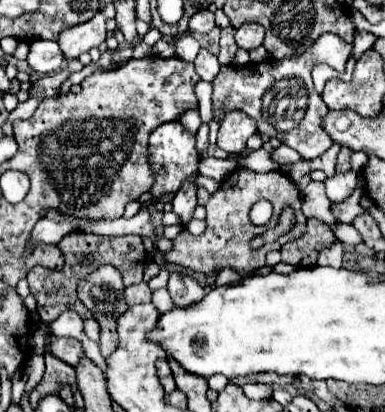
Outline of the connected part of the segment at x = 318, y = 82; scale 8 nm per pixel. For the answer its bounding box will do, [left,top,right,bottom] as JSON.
[312,58,354,94]

